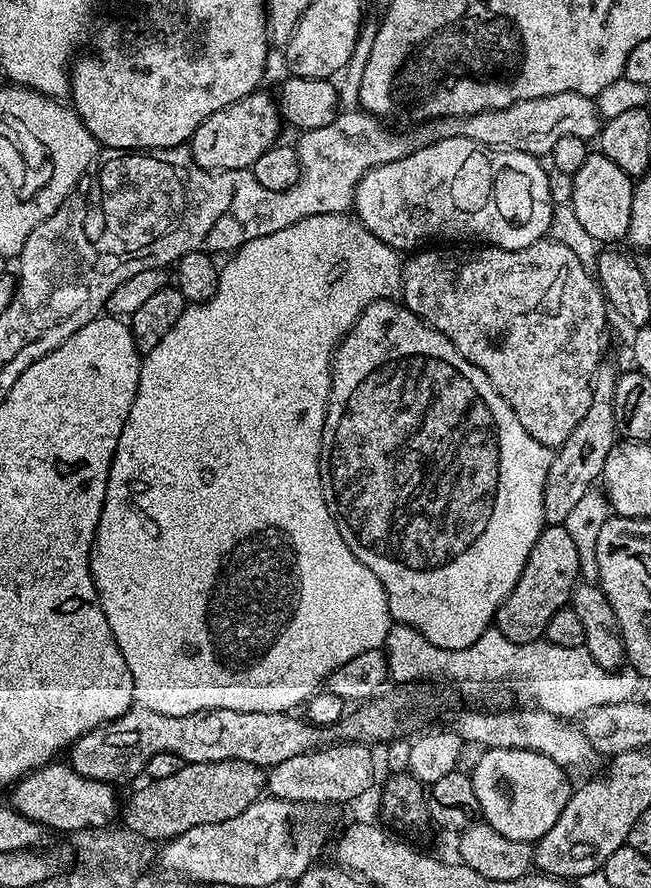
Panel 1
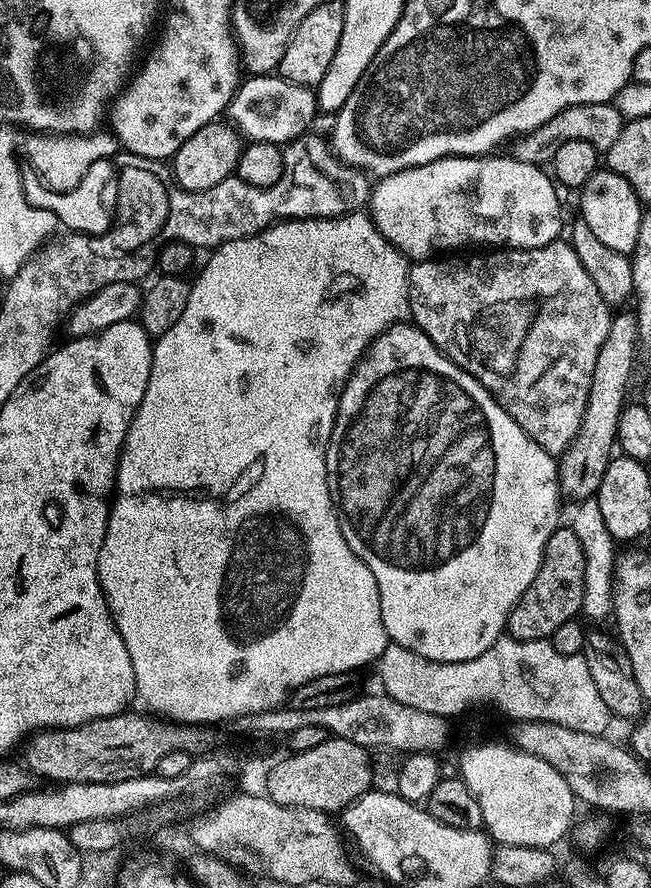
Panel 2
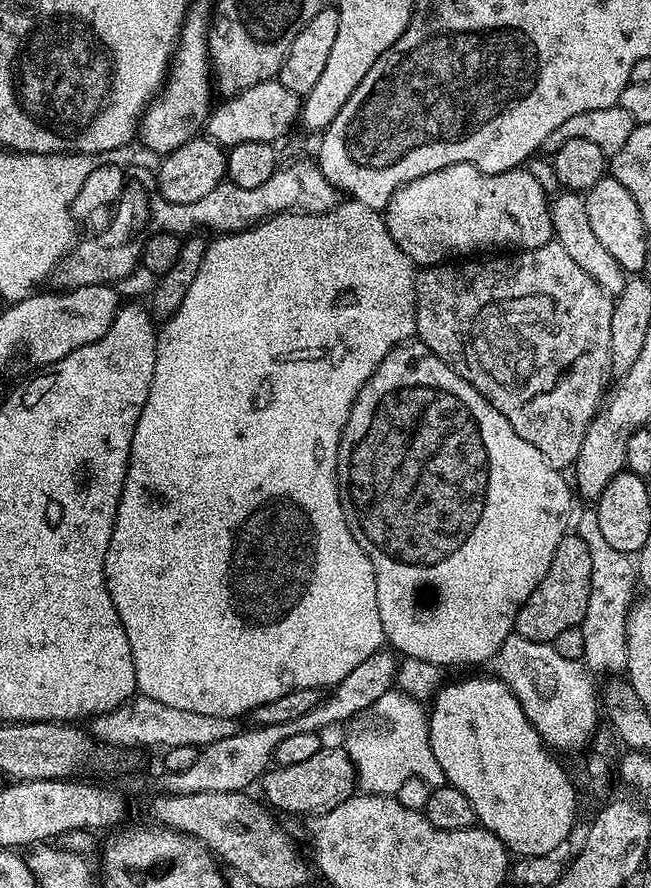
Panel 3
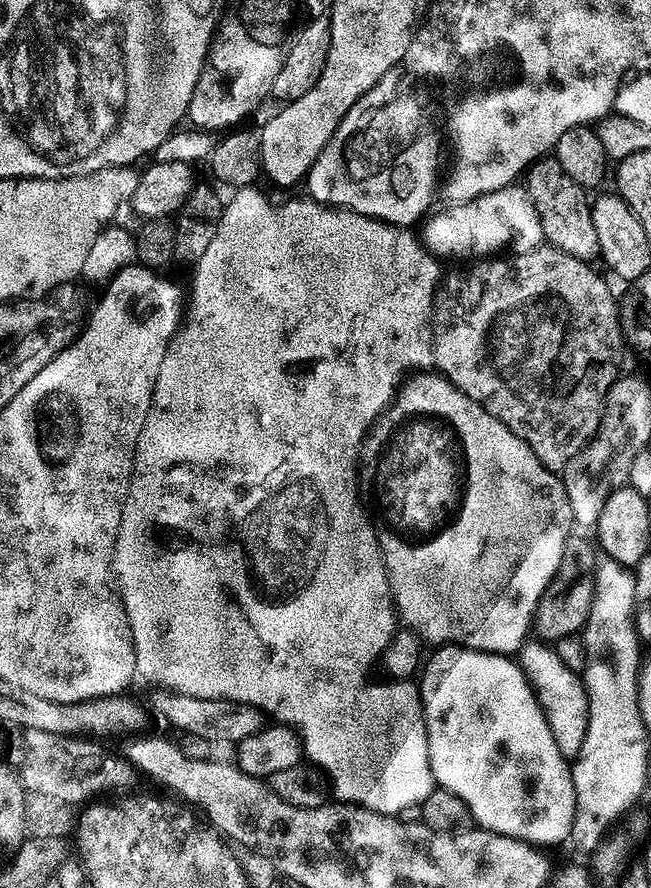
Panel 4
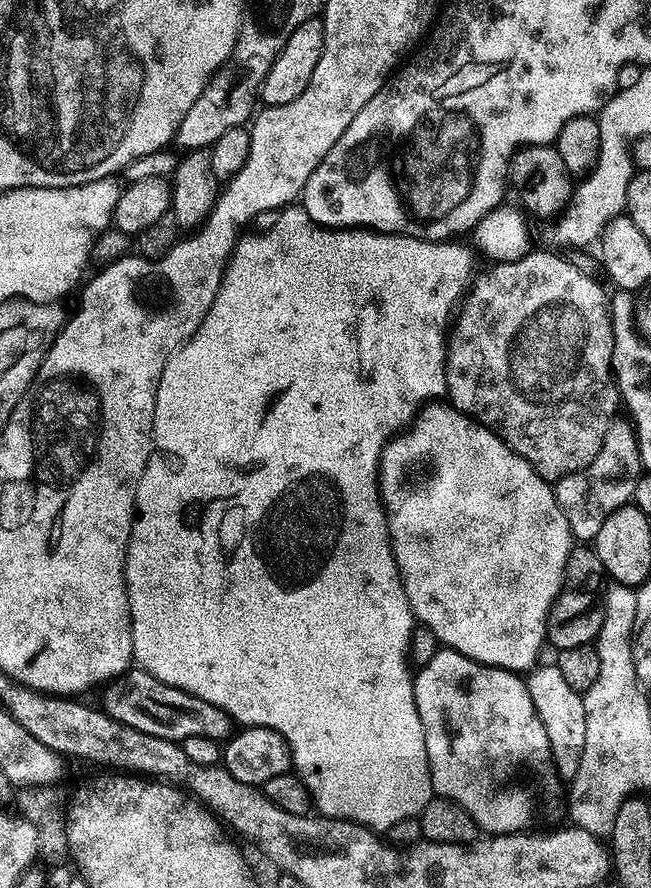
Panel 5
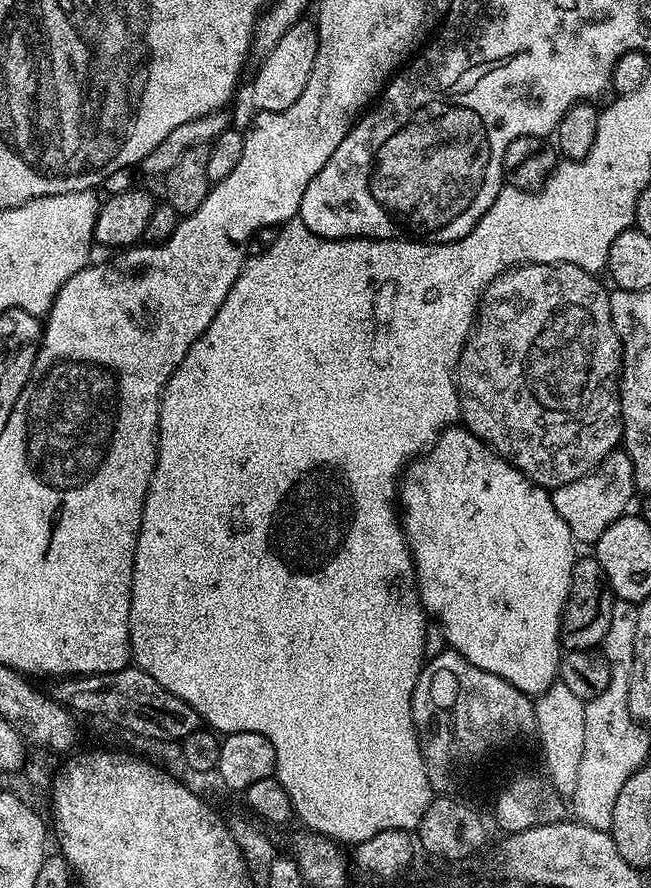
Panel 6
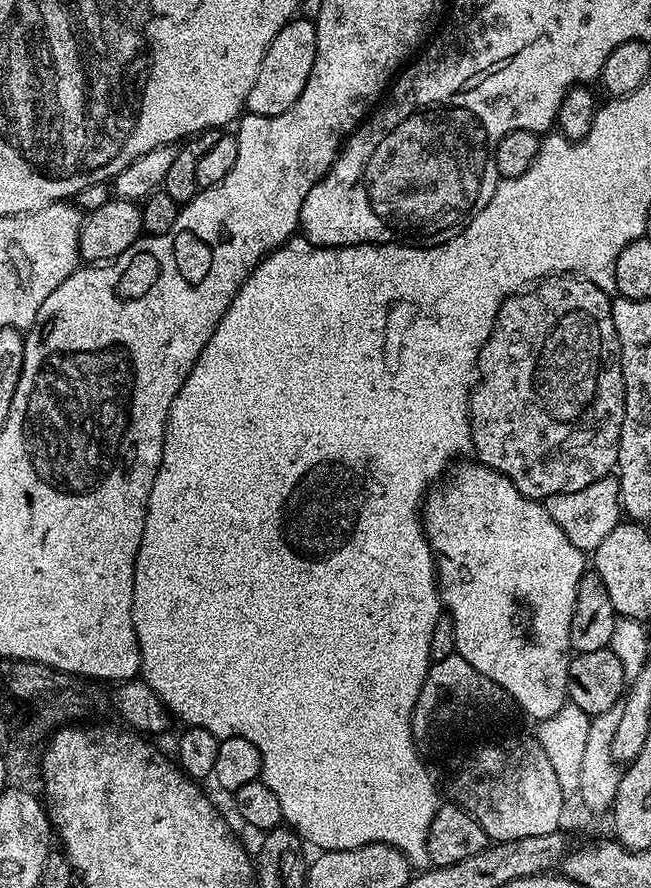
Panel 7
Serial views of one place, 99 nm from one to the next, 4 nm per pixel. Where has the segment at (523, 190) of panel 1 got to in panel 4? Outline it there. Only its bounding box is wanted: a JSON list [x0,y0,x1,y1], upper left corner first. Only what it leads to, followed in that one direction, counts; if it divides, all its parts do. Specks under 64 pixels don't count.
[422,186,544,258]

